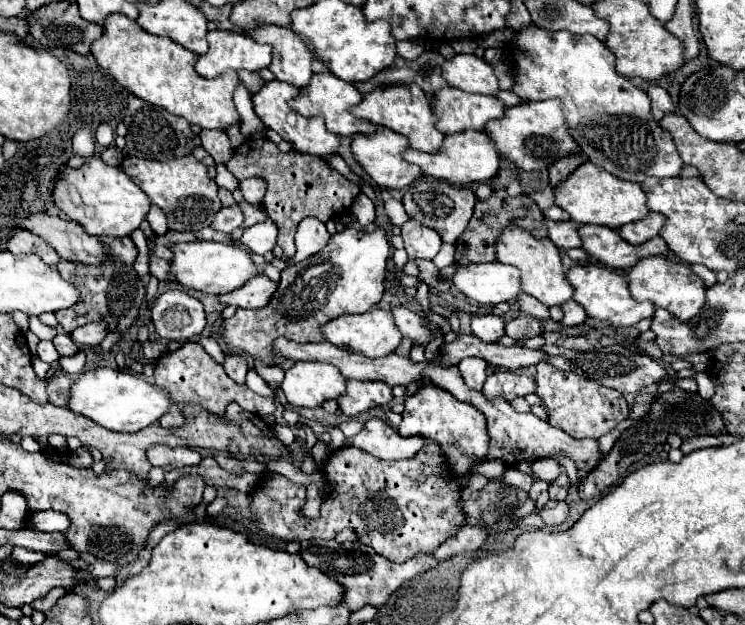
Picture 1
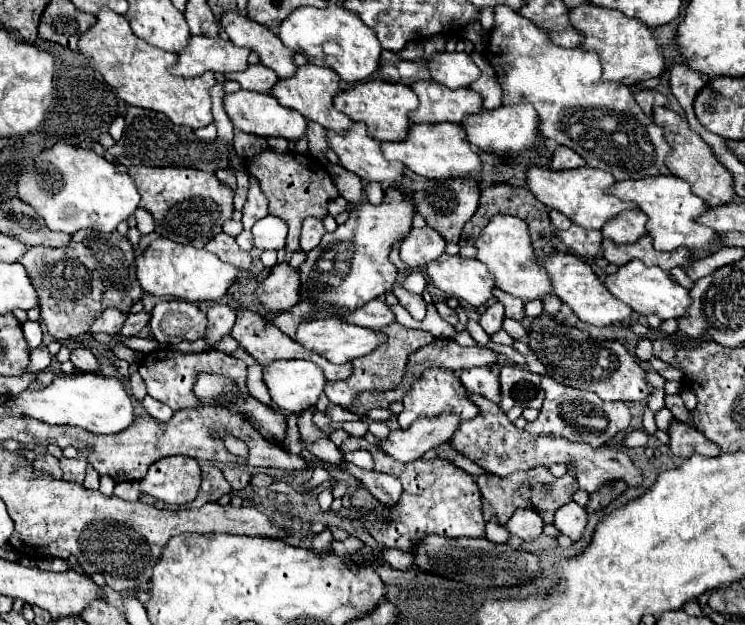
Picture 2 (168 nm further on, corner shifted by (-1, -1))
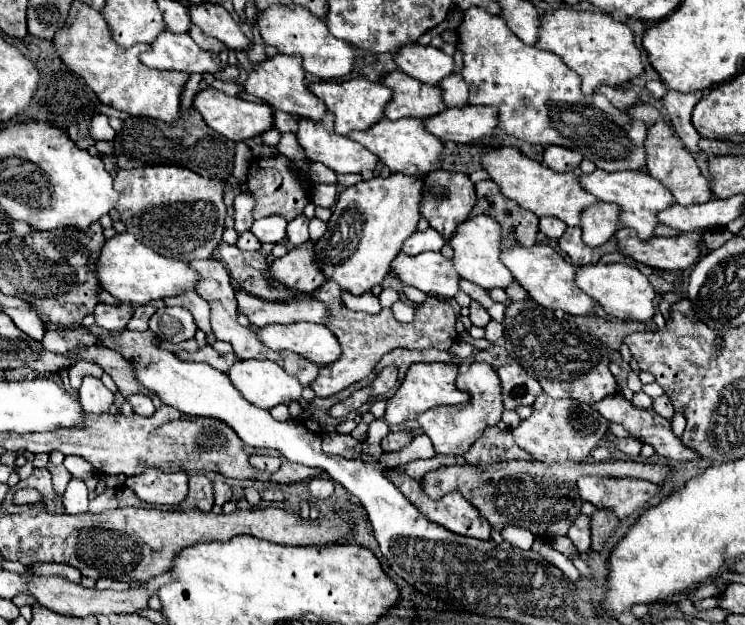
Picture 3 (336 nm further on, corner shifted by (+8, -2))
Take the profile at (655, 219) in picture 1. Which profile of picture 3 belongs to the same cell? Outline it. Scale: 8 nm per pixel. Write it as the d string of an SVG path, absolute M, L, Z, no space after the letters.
M601 203L601 205L593 205L593 209L585 209L581 217L583 241L591 247L599 247L607 243L621 227L619 215L621 209L613 203Z

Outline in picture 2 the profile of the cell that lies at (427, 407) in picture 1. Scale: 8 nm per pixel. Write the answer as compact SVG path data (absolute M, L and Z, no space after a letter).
M428 368L414 384L412 388L404 394L402 398L402 404L404 404L404 410L402 414L398 416L398 424L400 428L408 428L416 418L422 418L422 416L438 416L442 412L456 412L460 414L464 420L470 420L478 414L478 406L474 406L474 402L470 400L470 394L468 390L464 388L464 384L460 382L460 378L456 376L454 370L444 370L444 368Z

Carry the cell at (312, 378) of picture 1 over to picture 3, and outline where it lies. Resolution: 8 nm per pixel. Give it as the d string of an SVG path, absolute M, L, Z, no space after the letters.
M237 361L227 375L247 401L263 409L273 409L279 403L289 405L303 393L299 379L287 375L275 361Z

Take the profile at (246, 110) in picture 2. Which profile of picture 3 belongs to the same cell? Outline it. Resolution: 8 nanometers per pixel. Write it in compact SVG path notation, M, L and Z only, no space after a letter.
M207 87L205 91L199 91L193 99L193 107L203 115L205 123L215 129L217 133L221 133L223 137L231 139L231 141L247 141L253 139L257 135L267 133L269 129L275 127L275 117L273 117L273 109L267 103L255 103L255 101L245 101L241 97L231 97L225 95L223 91L211 89Z

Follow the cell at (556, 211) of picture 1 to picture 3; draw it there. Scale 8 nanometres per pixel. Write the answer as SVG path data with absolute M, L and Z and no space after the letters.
M541 217L541 221L539 221L539 231L545 233L549 239L559 239L565 229L567 229L567 225L563 221L559 221L557 217Z

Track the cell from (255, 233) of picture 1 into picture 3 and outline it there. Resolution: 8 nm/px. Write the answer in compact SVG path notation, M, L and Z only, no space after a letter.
M271 215L271 217L257 219L257 221L251 225L249 231L251 231L261 243L279 243L279 241L285 237L285 227L287 227L287 221L285 221L283 217Z

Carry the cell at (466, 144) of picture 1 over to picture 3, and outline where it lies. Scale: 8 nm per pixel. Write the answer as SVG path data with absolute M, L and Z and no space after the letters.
M385 117L377 125L373 125L373 129L351 133L349 139L361 143L371 153L375 153L381 159L381 163L387 165L393 173L403 173L403 175L411 175L411 177L425 177L431 171L441 169L443 159L449 155L443 141L439 137L435 137L433 133L429 133L421 119L391 121Z

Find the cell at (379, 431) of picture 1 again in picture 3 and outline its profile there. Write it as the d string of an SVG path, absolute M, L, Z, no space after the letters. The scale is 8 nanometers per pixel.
M471 363L459 367L456 386L459 390L469 393L471 399L467 403L457 407L435 407L415 417L415 425L433 441L433 449L437 453L463 455L481 437L487 425L497 425L501 421L501 383L497 381L497 373L489 363Z

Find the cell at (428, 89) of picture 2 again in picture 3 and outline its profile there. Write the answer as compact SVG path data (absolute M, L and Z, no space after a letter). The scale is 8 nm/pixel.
M393 71L385 75L381 83L393 89L393 101L385 107L387 119L401 119L401 117L427 119L447 109L439 87L415 81L403 71Z

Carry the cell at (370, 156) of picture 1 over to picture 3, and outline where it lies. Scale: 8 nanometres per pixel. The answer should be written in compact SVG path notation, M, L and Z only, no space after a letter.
M327 113L323 117L321 123L313 123L309 119L301 119L299 121L299 131L297 131L297 139L303 145L309 161L319 161L323 165L327 165L329 169L333 169L335 173L363 173L363 171L375 171L379 157L375 157L373 153L369 153L361 143L351 141L347 137L341 137L333 131L333 113Z

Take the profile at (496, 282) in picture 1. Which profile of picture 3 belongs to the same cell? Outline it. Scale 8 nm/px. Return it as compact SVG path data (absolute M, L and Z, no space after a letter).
M399 253L391 265L397 277L421 289L423 293L433 293L439 297L455 297L461 287L461 275L453 267L453 259L443 257L441 253L419 253L417 257L409 257Z

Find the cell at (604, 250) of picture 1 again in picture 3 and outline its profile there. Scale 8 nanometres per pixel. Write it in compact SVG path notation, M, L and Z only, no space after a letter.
M621 227L615 233L619 253L631 257L653 269L663 271L685 271L695 265L701 251L697 247L699 233L681 233L679 237L657 237L657 241L637 241L633 229Z

